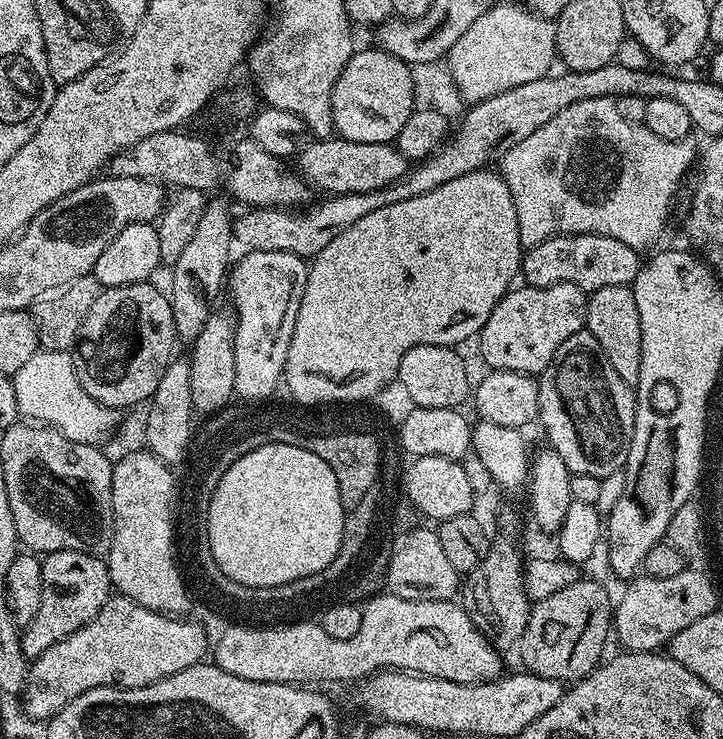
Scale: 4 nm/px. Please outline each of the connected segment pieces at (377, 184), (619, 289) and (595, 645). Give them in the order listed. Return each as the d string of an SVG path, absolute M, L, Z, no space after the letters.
M343 138L313 139L305 143L295 157L294 164L313 189L321 188L324 194L334 196L378 190L401 180L410 167L409 160L392 144L350 142Z
M627 284L622 286L602 286L602 290L588 296L588 309L584 319L586 331L598 338L606 362L614 366L618 378L630 386L640 380L642 374L642 322L638 318L638 302Z
M587 578L570 582L558 594L550 594L550 598L531 605L526 630L518 645L520 660L524 663L521 665L542 678L561 682L581 680L601 663L613 628L614 600L608 597L607 590L598 581Z

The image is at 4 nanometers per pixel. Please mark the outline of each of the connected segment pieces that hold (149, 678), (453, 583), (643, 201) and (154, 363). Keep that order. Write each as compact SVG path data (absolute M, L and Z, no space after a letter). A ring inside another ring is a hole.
M113 595L89 624L74 630L74 634L62 638L62 642L50 646L41 656L31 661L27 683L22 693L24 712L32 720L47 722L84 692L109 686L141 688L153 684L154 681L166 678L178 670L186 670L201 663L205 659L204 651L207 648L209 651L210 638L201 636L200 628L193 627L193 623L186 624L175 616L156 614L154 610L128 599L127 596Z
M417 526L397 536L393 542L386 584L391 595L403 600L452 600L459 588L461 591L462 576L447 560L436 531Z
M602 96L594 99L583 99L580 102L568 106L556 114L554 118L546 122L541 129L534 131L523 142L518 142L514 149L500 161L500 173L510 188L510 194L514 198L514 210L518 210L518 230L520 231L520 243L525 249L532 248L535 244L541 244L561 234L579 234L590 232L598 236L618 238L618 242L626 242L626 246L637 250L645 250L664 232L664 223L668 220L668 210L672 204L672 196L676 190L678 181L681 180L688 166L695 163L702 144L701 135L694 131L680 140L668 140L658 137L643 124L623 121L619 117L616 101L613 97Z
M145 282L103 289L94 301L94 306L90 306L86 322L82 322L80 339L74 349L78 382L82 382L82 390L86 390L90 398L102 402L108 408L125 410L124 408L132 408L140 403L143 405L151 400L154 390L158 390L162 374L166 374L166 366L174 359L172 347L178 344L178 337L174 326L172 302L154 285L155 283Z

